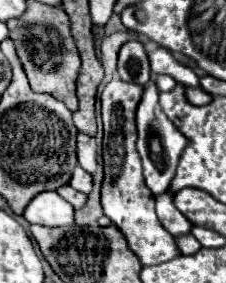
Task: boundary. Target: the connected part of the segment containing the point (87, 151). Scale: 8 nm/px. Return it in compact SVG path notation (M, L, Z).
M79 133L79 137L77 137L77 159L79 159L79 165L87 173L97 171L97 143L93 137Z

